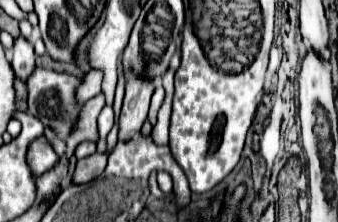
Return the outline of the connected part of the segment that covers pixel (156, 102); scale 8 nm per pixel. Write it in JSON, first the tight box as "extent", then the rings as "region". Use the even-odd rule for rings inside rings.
{"extent":[148,86,165,126],"region":[[[158,86],[152,95],[150,108],[148,112],[148,119],[151,122],[152,126],[154,126],[157,122],[157,113],[162,105],[164,97],[165,97],[165,91],[163,87]]]}

